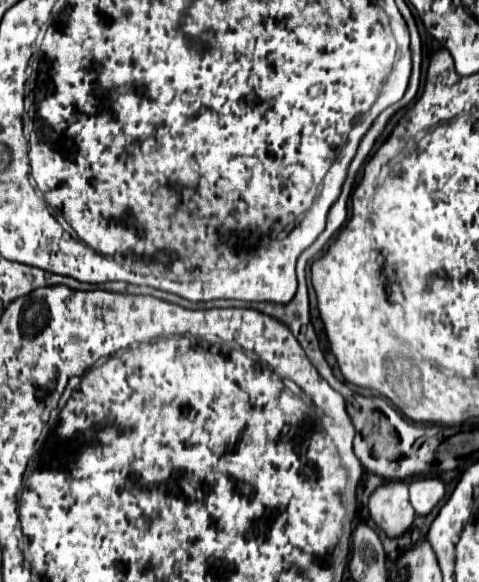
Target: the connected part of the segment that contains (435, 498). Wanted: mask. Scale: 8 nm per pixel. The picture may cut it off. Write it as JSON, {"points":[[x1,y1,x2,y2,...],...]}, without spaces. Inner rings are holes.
{"points":[[425,476,409,482,409,496,415,512,419,516,429,514,437,502,445,496,445,484,439,476]]}

